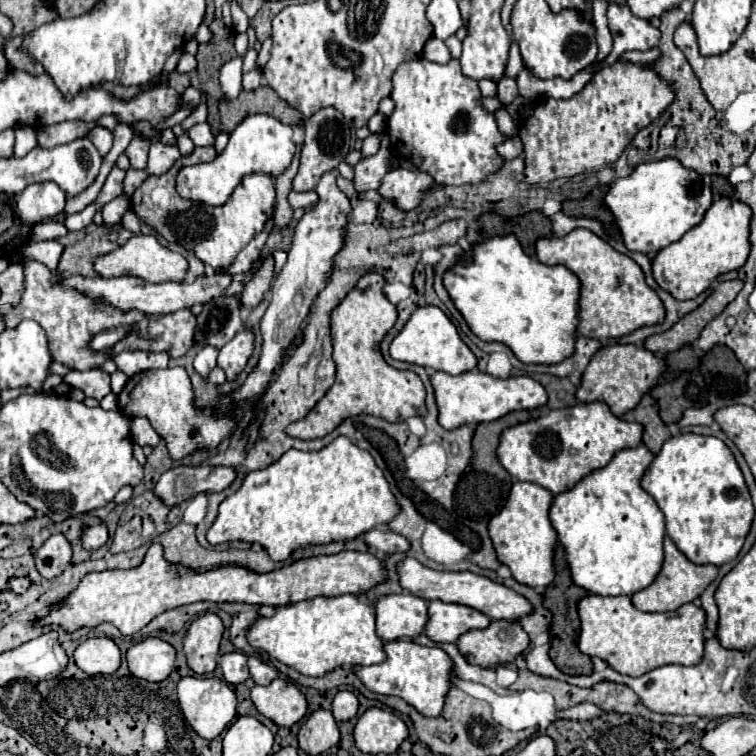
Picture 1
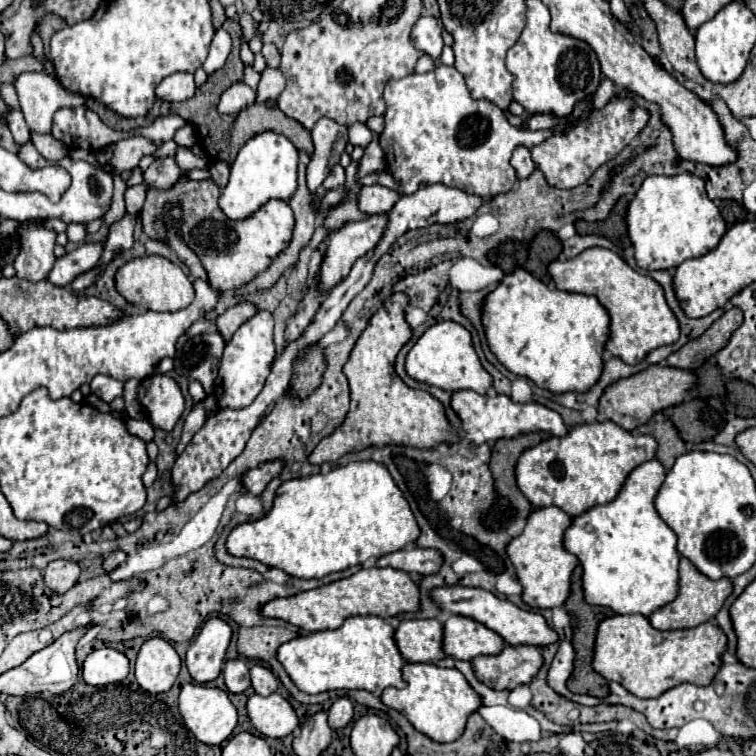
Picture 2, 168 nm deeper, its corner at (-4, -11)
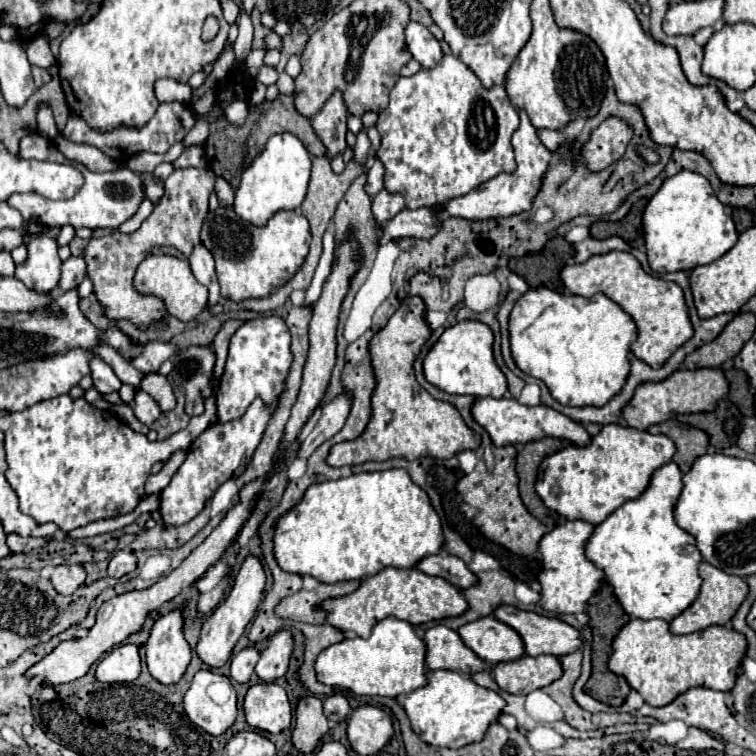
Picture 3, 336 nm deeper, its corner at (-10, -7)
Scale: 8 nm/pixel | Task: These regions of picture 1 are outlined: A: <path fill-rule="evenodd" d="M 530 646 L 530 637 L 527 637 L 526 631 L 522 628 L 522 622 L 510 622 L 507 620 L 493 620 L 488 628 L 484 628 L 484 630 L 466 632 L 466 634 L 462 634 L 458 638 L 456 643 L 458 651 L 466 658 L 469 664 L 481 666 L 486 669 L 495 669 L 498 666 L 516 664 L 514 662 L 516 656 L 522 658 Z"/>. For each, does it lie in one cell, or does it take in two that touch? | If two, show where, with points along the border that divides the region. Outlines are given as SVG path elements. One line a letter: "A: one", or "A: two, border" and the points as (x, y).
A: one

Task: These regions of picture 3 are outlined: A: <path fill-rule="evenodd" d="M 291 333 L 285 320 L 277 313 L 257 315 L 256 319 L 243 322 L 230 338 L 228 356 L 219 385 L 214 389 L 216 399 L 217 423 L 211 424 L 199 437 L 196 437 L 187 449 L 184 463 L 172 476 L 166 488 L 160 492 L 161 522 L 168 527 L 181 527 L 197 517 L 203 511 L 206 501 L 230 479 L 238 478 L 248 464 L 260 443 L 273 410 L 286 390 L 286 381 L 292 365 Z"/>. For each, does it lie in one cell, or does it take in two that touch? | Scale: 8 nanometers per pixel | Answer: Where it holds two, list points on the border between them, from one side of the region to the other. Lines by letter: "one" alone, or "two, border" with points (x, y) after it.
A: two, border (273, 409), (256, 398), (240, 416), (224, 423), (217, 422)

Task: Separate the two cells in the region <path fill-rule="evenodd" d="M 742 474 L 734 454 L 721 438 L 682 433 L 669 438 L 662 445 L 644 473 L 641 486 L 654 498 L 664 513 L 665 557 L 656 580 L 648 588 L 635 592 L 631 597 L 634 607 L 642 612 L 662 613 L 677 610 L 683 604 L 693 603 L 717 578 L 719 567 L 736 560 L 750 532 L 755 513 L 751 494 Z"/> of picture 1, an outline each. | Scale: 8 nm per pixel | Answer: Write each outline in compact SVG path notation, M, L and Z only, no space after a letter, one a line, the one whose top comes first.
M682 433L669 438L660 452L655 454L654 461L644 473L641 486L664 513L666 535L690 562L720 567L736 560L742 550L755 513L751 494L742 474L730 448L721 438L714 436Z
M665 535L663 547L665 557L658 577L648 588L635 592L631 597L634 607L642 612L668 612L677 610L683 604L693 603L708 588L708 585L717 578L719 573L718 566L712 564L699 565L690 562L667 535Z

